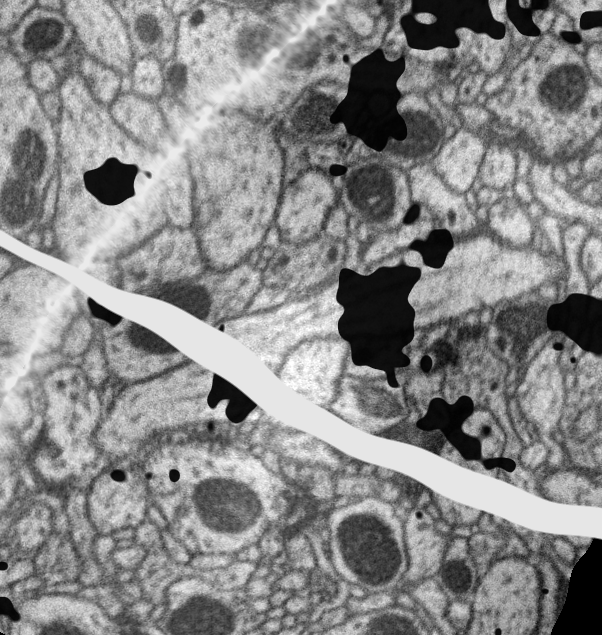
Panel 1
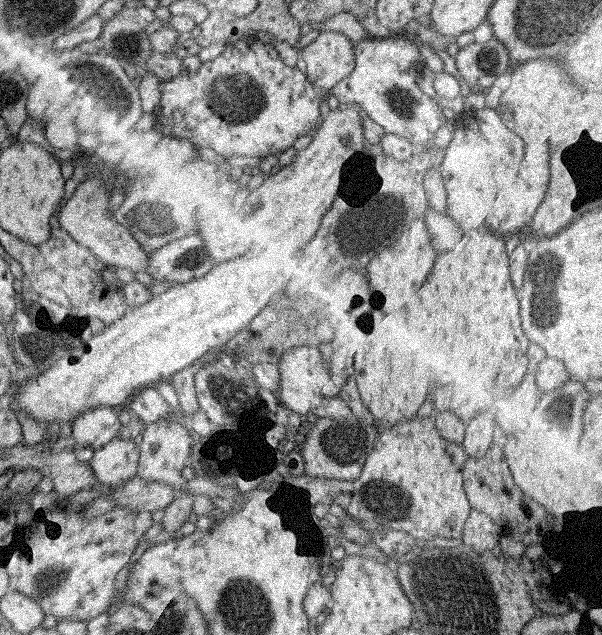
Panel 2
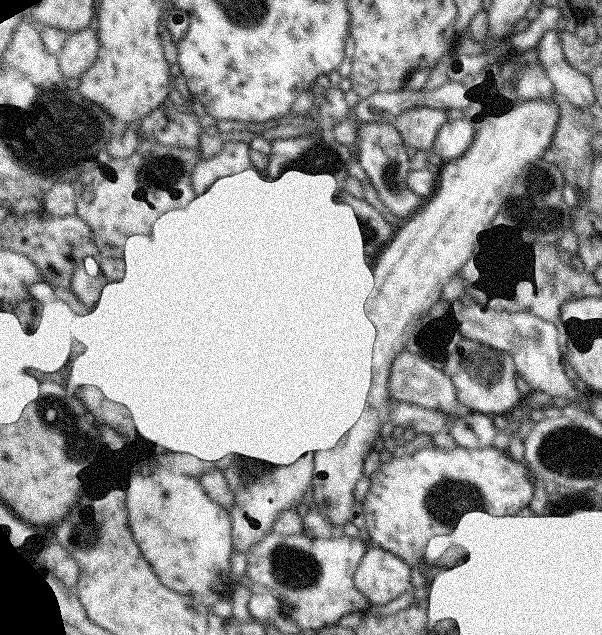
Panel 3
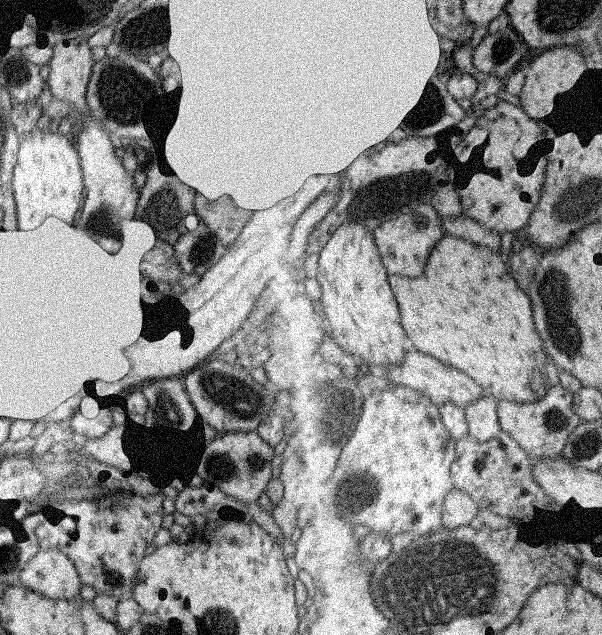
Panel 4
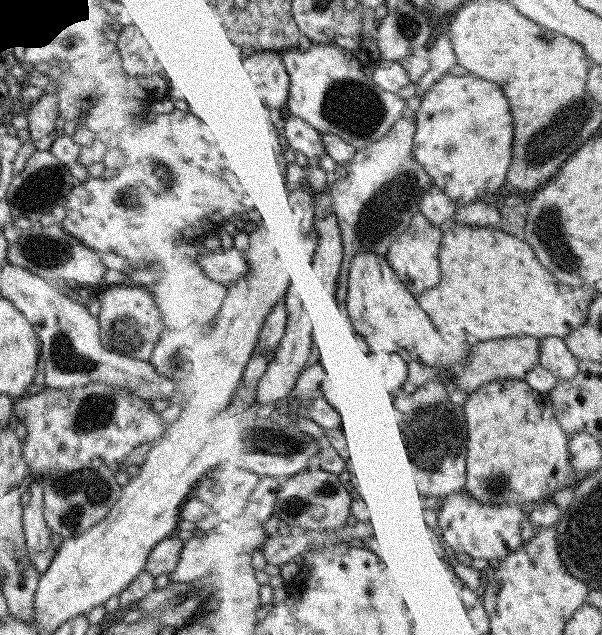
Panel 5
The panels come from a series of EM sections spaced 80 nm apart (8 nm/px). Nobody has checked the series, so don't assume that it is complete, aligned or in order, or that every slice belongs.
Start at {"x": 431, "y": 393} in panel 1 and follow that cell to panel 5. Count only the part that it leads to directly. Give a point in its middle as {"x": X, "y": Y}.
{"x": 73, "y": 354}

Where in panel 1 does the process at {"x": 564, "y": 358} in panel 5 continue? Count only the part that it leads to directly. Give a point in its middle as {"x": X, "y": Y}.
{"x": 146, "y": 75}

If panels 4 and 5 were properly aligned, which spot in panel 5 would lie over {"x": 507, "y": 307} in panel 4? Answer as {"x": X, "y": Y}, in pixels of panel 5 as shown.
{"x": 508, "y": 266}

